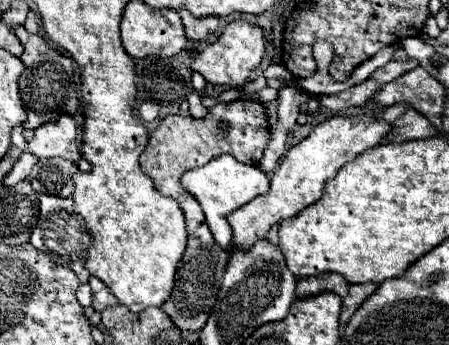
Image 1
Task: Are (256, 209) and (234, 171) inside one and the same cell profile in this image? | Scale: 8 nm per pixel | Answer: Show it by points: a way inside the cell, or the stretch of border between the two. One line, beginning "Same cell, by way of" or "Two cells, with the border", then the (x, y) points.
Two cells, with the border (229, 251), (233, 241), (233, 231), (227, 216), (237, 210), (237, 208), (254, 200), (257, 196), (268, 194), (270, 186), (269, 176)

